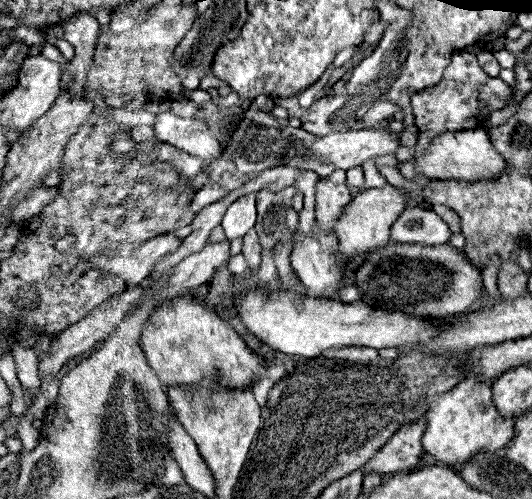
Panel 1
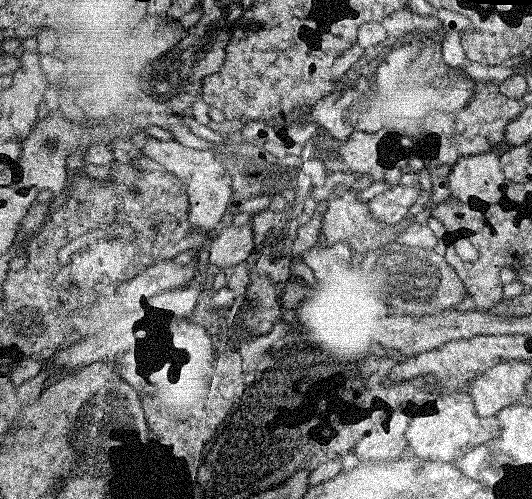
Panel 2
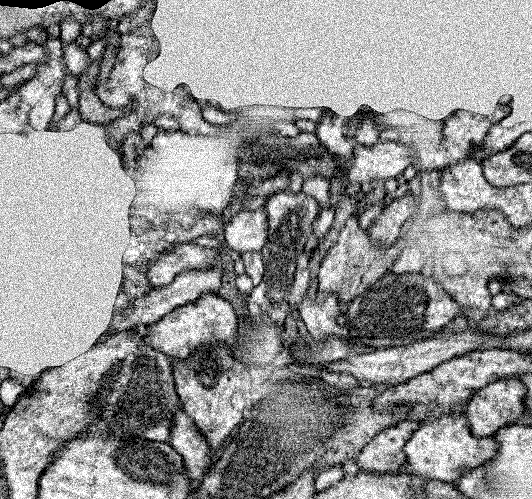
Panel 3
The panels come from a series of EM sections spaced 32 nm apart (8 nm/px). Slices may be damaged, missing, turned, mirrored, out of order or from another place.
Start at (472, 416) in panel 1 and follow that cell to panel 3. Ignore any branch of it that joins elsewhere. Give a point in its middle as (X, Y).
(445, 449)

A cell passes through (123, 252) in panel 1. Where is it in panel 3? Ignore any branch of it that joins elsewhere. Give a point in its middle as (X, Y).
(191, 257)

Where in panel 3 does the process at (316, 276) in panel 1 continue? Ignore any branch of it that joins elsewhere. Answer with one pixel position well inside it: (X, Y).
(321, 319)

